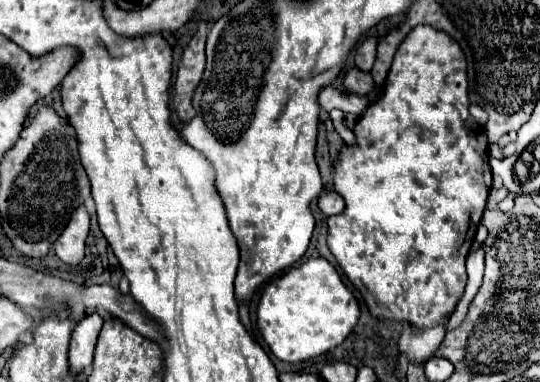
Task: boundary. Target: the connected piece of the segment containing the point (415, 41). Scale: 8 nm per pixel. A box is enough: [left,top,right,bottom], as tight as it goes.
[327,26,491,328]

